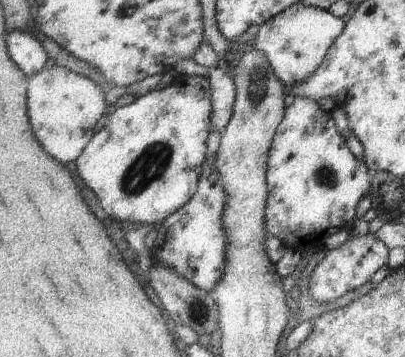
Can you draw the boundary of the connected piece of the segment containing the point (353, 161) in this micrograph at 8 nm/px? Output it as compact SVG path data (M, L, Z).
M294 96L269 150L268 207L266 227L285 248L298 252L322 247L325 237L339 229L348 229L357 215L359 201L371 189L370 169L347 147L345 137L337 132L331 113L321 109L311 98Z

